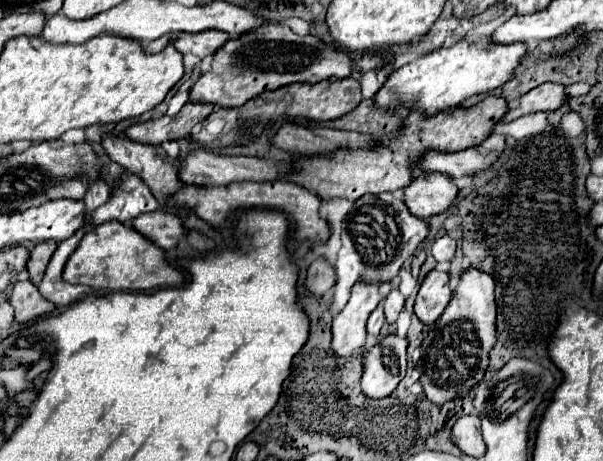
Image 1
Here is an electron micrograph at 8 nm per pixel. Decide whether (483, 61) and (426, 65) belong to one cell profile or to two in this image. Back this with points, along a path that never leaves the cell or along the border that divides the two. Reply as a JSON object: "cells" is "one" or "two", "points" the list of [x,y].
{"cells":"one","points":[[468,74]]}

